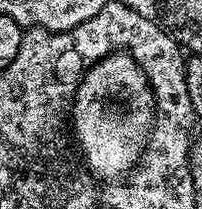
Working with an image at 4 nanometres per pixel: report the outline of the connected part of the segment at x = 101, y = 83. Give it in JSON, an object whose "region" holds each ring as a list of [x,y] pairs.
{"region":[[[120,51],[110,53],[88,69],[70,111],[73,141],[95,177],[126,178],[138,166],[155,124],[155,91],[133,58]]]}

